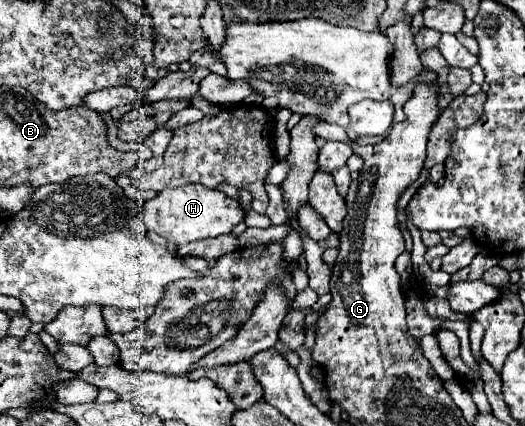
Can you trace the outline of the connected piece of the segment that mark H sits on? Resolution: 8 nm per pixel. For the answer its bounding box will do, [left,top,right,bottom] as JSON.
[141,184,245,246]

